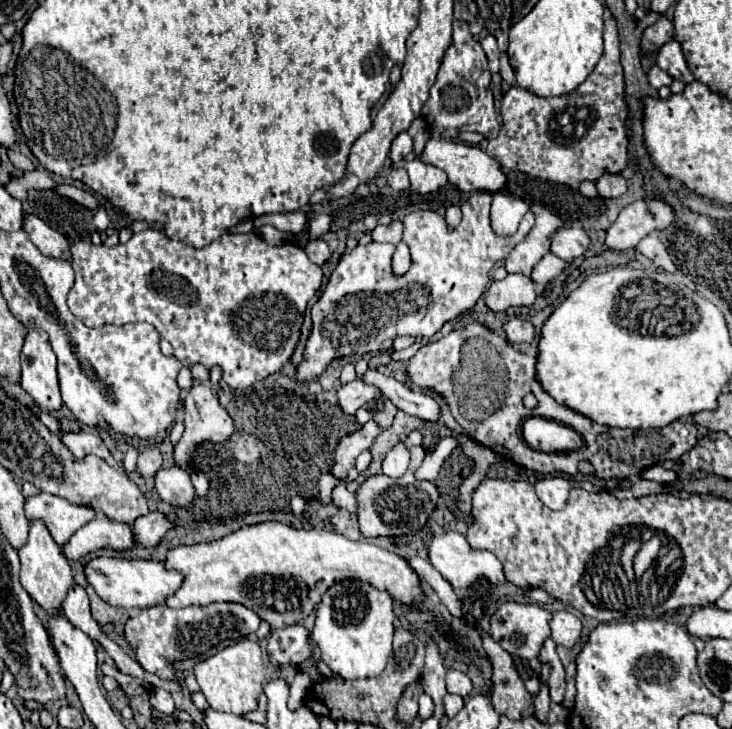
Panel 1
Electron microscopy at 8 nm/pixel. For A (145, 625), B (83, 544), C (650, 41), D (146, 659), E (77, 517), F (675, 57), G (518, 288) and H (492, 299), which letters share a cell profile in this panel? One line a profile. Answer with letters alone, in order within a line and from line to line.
A D
B
C
E
F
G H

